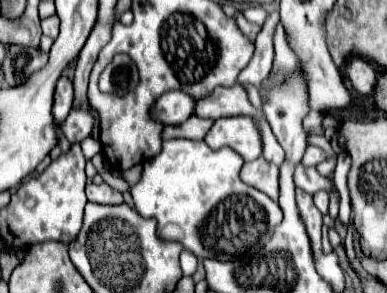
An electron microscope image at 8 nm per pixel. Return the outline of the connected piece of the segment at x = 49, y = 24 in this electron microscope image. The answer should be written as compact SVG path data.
M48 16L48 18L44 18L44 20L42 20L42 32L44 32L46 36L50 36L50 38L56 40L56 36L58 36L58 16Z

